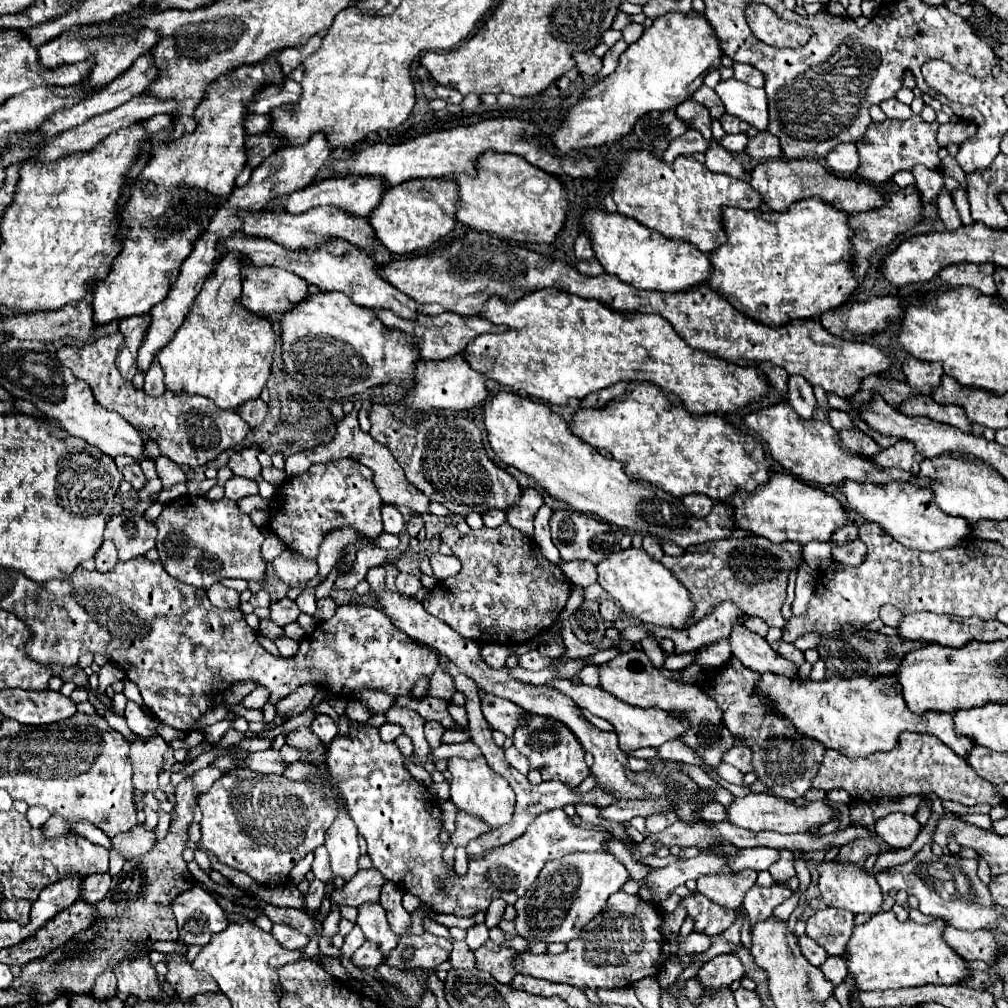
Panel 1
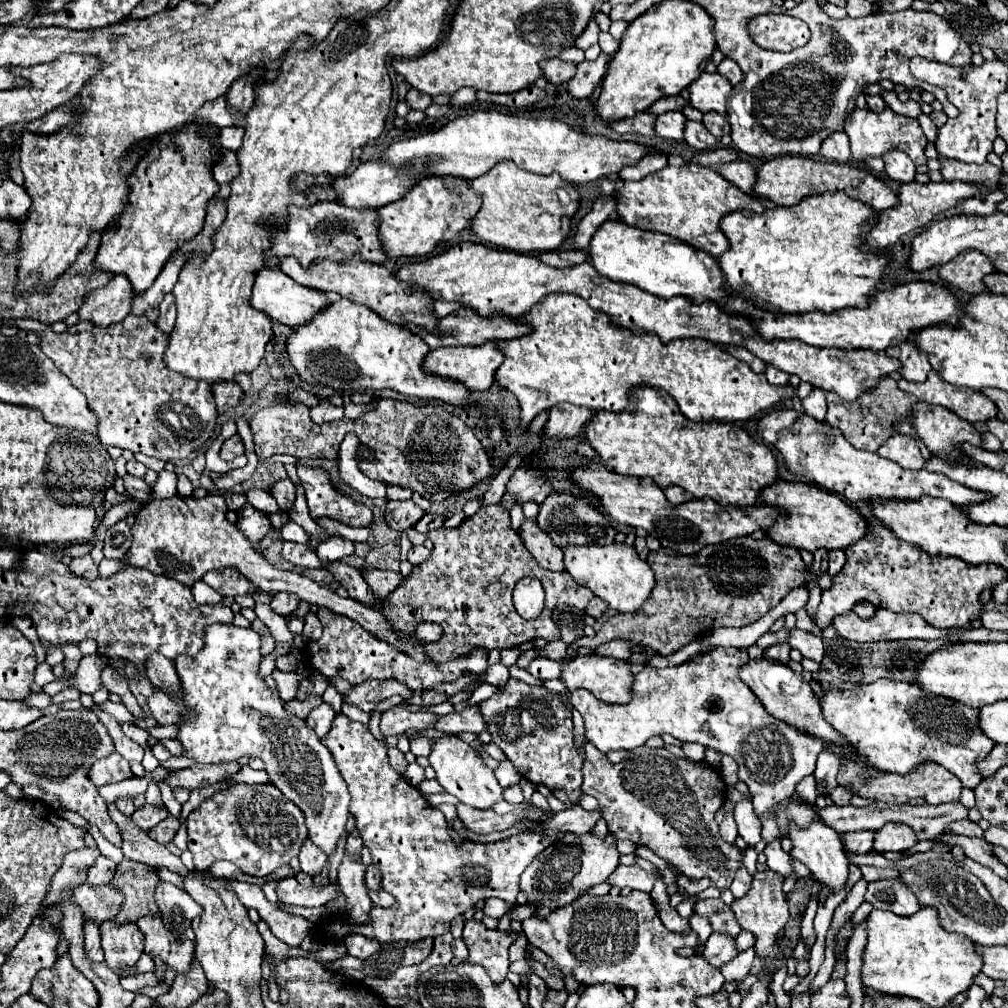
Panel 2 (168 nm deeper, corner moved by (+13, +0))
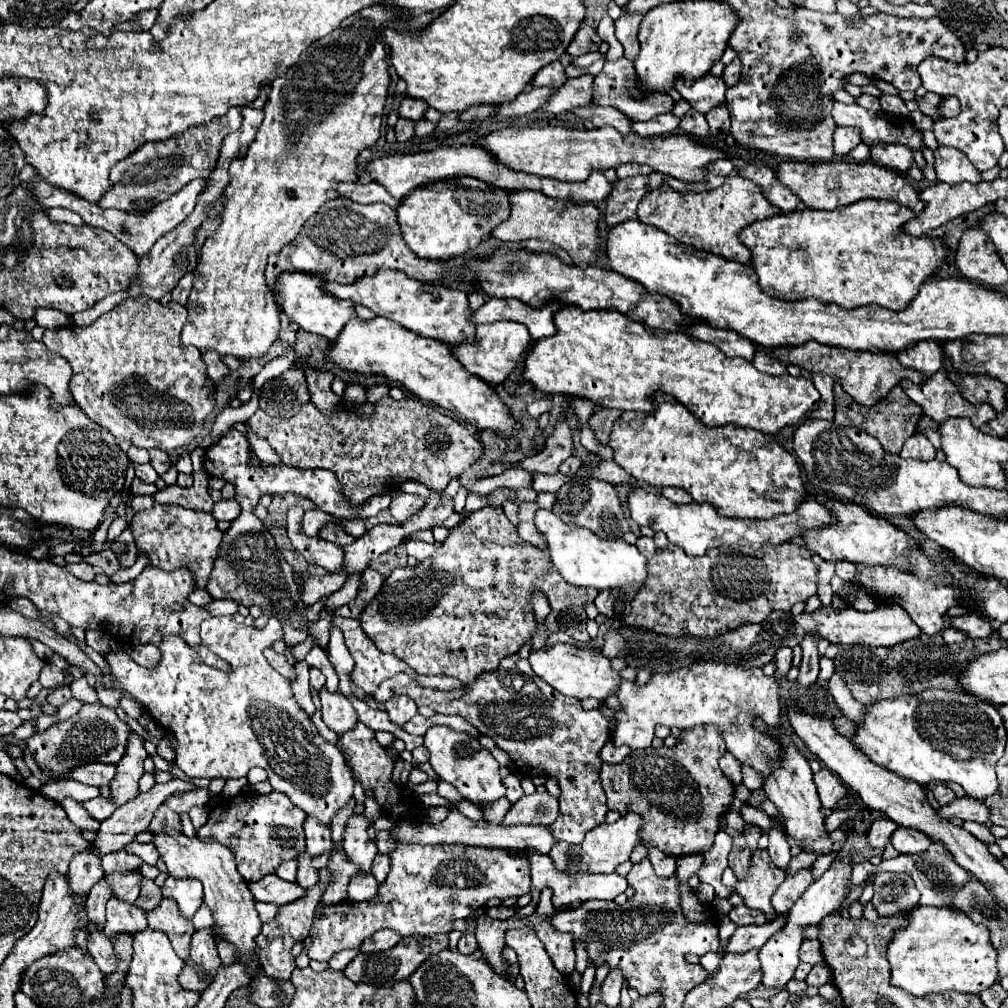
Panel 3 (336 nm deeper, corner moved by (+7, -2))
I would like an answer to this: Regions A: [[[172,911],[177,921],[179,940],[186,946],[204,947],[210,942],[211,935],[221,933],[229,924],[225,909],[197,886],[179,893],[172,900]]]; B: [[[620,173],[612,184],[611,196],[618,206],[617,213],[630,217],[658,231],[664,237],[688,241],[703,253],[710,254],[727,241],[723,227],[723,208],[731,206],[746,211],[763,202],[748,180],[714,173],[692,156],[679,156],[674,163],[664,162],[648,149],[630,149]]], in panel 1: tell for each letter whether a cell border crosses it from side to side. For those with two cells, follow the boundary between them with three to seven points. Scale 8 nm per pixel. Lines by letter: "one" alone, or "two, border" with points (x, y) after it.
A: one
B: one

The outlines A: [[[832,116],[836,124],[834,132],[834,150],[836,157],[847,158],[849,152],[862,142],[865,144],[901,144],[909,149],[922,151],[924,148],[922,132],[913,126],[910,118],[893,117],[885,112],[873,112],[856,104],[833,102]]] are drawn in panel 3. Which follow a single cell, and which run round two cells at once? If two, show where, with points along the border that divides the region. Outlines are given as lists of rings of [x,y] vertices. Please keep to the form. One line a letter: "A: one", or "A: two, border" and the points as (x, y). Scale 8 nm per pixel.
A: two, border (836, 126), (853, 125), (860, 133), (862, 141)

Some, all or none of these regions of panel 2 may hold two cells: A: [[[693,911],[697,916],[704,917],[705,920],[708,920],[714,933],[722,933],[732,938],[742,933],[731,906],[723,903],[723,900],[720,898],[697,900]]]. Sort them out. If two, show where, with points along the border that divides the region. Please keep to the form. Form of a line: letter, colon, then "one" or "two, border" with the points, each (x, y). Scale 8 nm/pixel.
A: one

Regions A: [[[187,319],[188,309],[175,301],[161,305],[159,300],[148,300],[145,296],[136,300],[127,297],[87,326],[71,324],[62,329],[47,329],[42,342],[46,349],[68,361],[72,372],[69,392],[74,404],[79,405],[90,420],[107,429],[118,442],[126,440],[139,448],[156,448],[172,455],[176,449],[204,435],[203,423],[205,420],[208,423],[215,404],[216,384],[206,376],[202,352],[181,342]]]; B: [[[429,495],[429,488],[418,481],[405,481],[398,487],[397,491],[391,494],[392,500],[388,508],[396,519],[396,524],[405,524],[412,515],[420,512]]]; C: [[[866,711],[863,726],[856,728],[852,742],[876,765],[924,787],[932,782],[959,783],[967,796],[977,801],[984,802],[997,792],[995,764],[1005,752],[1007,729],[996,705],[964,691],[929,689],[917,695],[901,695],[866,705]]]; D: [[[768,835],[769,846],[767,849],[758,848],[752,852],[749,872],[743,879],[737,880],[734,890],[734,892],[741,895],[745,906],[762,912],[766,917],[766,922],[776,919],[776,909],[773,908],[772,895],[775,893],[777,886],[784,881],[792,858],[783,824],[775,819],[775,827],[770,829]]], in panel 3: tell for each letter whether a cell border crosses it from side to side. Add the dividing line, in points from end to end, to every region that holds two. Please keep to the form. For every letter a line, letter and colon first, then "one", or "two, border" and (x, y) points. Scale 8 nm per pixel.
A: one
B: two, border (398, 489), (406, 493), (420, 494), (425, 499)
C: one
D: two, border (767, 849), (769, 859), (786, 873)

